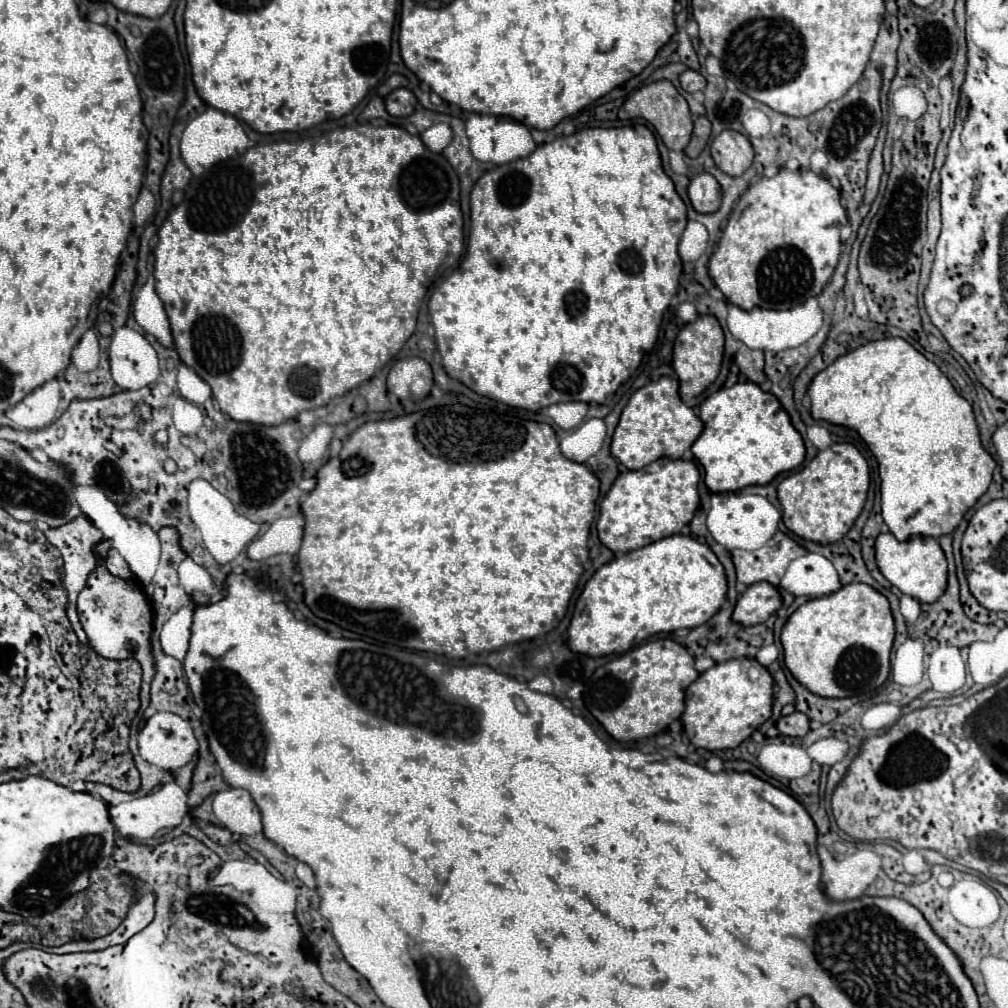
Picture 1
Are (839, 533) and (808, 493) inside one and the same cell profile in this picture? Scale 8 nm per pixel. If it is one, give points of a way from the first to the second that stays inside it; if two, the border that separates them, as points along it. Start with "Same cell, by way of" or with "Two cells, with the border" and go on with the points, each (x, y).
Same cell, by way of (833, 519), (828, 511)

